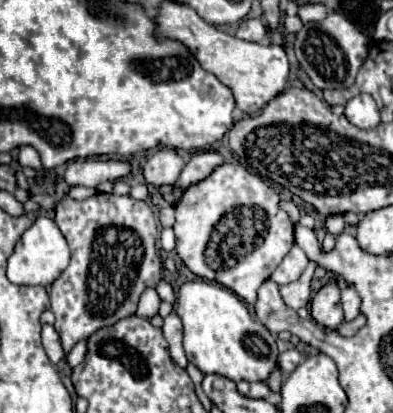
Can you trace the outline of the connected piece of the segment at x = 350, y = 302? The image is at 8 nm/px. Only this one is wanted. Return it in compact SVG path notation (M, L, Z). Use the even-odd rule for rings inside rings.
M353 288L341 290L341 304L343 304L343 312L345 312L345 322L351 322L353 318L359 316L359 296Z

